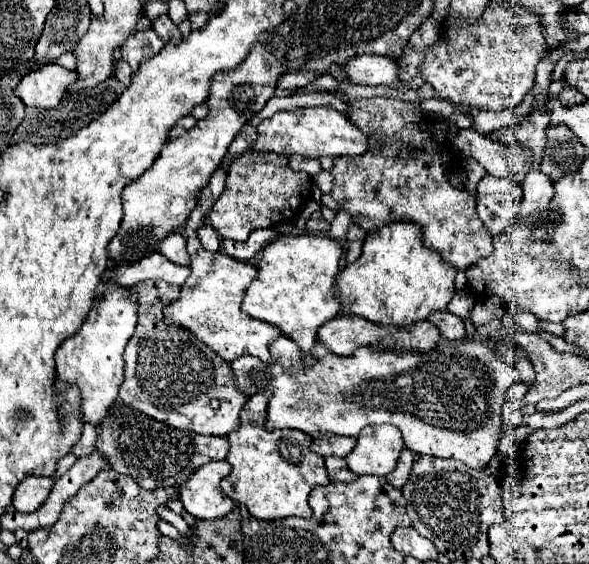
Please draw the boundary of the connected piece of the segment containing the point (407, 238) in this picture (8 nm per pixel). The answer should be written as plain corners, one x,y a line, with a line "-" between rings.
393,221
367,235
361,257
355,263
347,265
337,275
337,289
339,289
337,295
343,303
343,309
351,315
365,317
373,323
391,323
397,327
407,327
409,323
427,319
431,311
447,309
451,297
455,295
455,275
457,275
455,267
443,263
439,251
431,251
429,247
423,245
423,233
417,223

